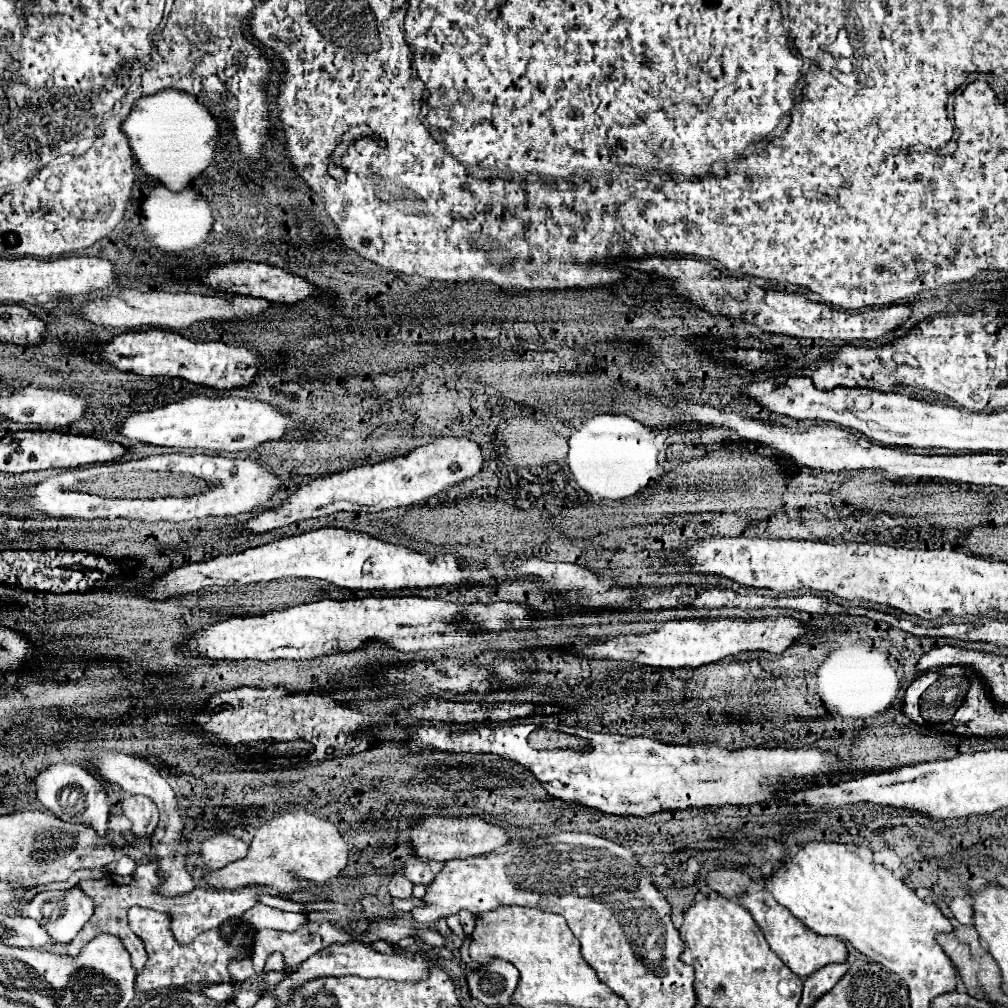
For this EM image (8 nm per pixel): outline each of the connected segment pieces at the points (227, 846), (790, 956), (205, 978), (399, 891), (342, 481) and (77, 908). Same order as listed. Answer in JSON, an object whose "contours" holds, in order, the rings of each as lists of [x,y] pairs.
{"contours":[[[[214,834],[200,842],[200,856],[210,870],[218,870],[234,860],[240,860],[246,852],[248,844],[230,834]]],[[[756,890],[756,892],[744,892],[738,896],[738,904],[742,904],[752,918],[756,920],[756,924],[762,928],[772,952],[800,978],[810,976],[816,968],[824,966],[824,964],[832,964],[832,962],[844,962],[846,960],[846,944],[836,938],[836,936],[820,936],[816,932],[812,932],[808,926],[800,924],[800,920],[796,920],[786,908],[782,908],[770,892],[764,890]]],[[[132,906],[128,912],[130,928],[144,940],[148,962],[144,970],[136,978],[138,990],[158,990],[158,988],[170,988],[170,986],[184,986],[184,984],[220,984],[230,982],[236,984],[236,980],[230,976],[228,966],[232,960],[244,960],[252,956],[254,936],[250,930],[242,930],[240,922],[234,924],[232,938],[222,938],[220,928],[212,928],[208,932],[202,932],[196,936],[190,944],[180,944],[172,934],[172,918],[166,912],[156,912],[152,908]]],[[[392,874],[388,892],[390,892],[390,896],[396,896],[396,898],[408,898],[412,894],[412,882],[408,878],[404,878],[402,874]]],[[[438,436],[434,438],[434,442],[414,448],[410,454],[394,456],[374,466],[360,466],[348,472],[332,474],[308,486],[302,486],[296,494],[288,498],[286,504],[260,512],[252,520],[248,520],[244,528],[248,532],[260,534],[260,532],[268,532],[274,528],[282,528],[292,522],[300,522],[306,518],[320,518],[320,516],[328,516],[340,510],[380,512],[380,510],[410,506],[420,500],[436,496],[448,486],[454,486],[458,482],[464,482],[476,476],[478,472],[482,472],[484,462],[486,460],[484,460],[482,446],[476,444],[474,440],[466,436]]],[[[72,888],[68,892],[48,890],[36,894],[34,900],[28,904],[26,914],[38,920],[54,942],[68,944],[90,920],[92,912],[92,900],[88,900],[88,896],[84,896],[78,888]]]]}

